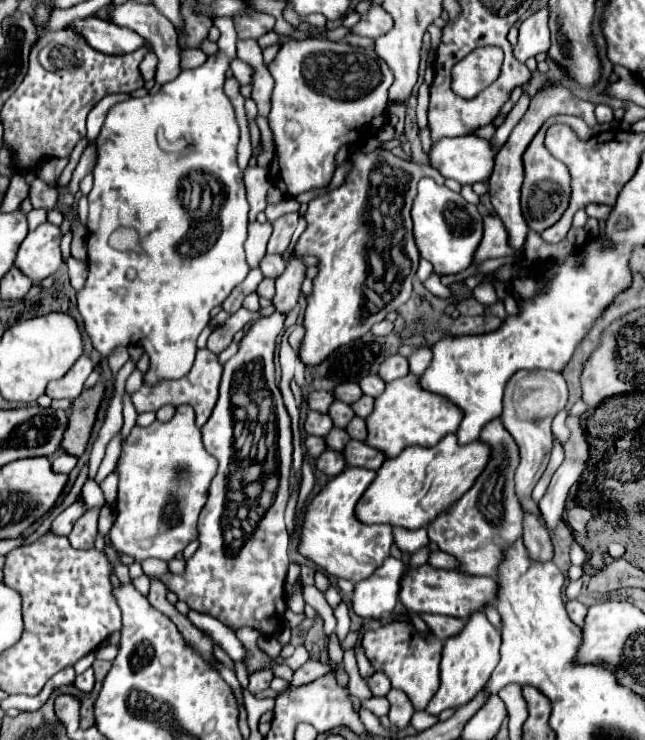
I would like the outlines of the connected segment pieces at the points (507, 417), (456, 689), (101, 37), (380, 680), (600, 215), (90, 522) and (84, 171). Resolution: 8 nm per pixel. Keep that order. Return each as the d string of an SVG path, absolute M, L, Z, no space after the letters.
M518 371L506 385L504 393L504 413L502 423L508 429L508 433L514 437L518 449L520 449L520 465L516 469L516 495L522 503L522 509L534 511L538 515L538 521L542 523L542 515L538 509L538 503L532 499L532 489L542 477L552 451L552 433L550 423L566 407L568 401L568 389L566 381L560 373L554 371Z
M482 611L472 615L466 621L466 627L462 629L460 635L444 641L442 663L440 663L440 689L430 699L426 711L430 715L440 715L444 709L458 709L470 699L474 699L474 695L482 691L482 687L488 683L494 667L500 661L500 643L502 635L498 629L492 627L486 615Z
M86 17L86 19L74 19L68 23L70 29L78 31L86 39L86 43L102 53L112 53L112 55L124 55L132 53L138 47L146 45L146 39L142 39L138 33L118 27L110 21L104 21L100 17Z
M374 673L372 677L366 677L366 683L374 697L386 697L390 691L390 681L384 673Z
M590 203L584 211L588 213L588 217L596 217L596 219L606 219L608 217L608 213L610 213L610 209L612 207L608 207L608 205L594 205L594 203Z
M86 511L74 523L74 529L68 535L68 541L74 549L92 549L96 531L98 531L98 515L94 515L94 511Z
M90 143L90 145L86 147L86 151L82 153L78 167L74 169L72 181L68 183L70 193L76 193L76 191L78 191L78 183L80 183L80 179L82 179L82 177L86 177L88 173L92 173L94 165L96 165L96 145L94 145L94 143Z

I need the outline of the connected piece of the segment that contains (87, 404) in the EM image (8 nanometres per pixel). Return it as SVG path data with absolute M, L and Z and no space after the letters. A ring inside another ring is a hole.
M98 381L92 389L82 391L82 395L74 399L70 423L68 423L64 441L62 441L64 451L78 455L78 457L86 451L104 393L106 393L106 381Z

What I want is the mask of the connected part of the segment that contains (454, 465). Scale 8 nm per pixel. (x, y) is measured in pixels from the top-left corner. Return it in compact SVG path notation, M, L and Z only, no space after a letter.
M446 435L434 447L406 447L398 457L386 459L386 463L378 469L374 483L368 487L364 497L358 501L358 519L366 525L374 523L390 523L420 529L432 523L442 511L448 511L458 503L458 499L474 487L478 475L486 469L490 459L490 445L484 441L474 441L468 445L460 445L456 435Z

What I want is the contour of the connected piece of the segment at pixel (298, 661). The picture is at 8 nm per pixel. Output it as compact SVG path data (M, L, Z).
M296 647L296 651L294 651L294 655L290 657L290 659L282 659L280 656L274 658L277 663L286 663L292 671L296 671L296 669L300 669L306 661L308 661L310 657L308 657L308 651L304 649L304 647Z

